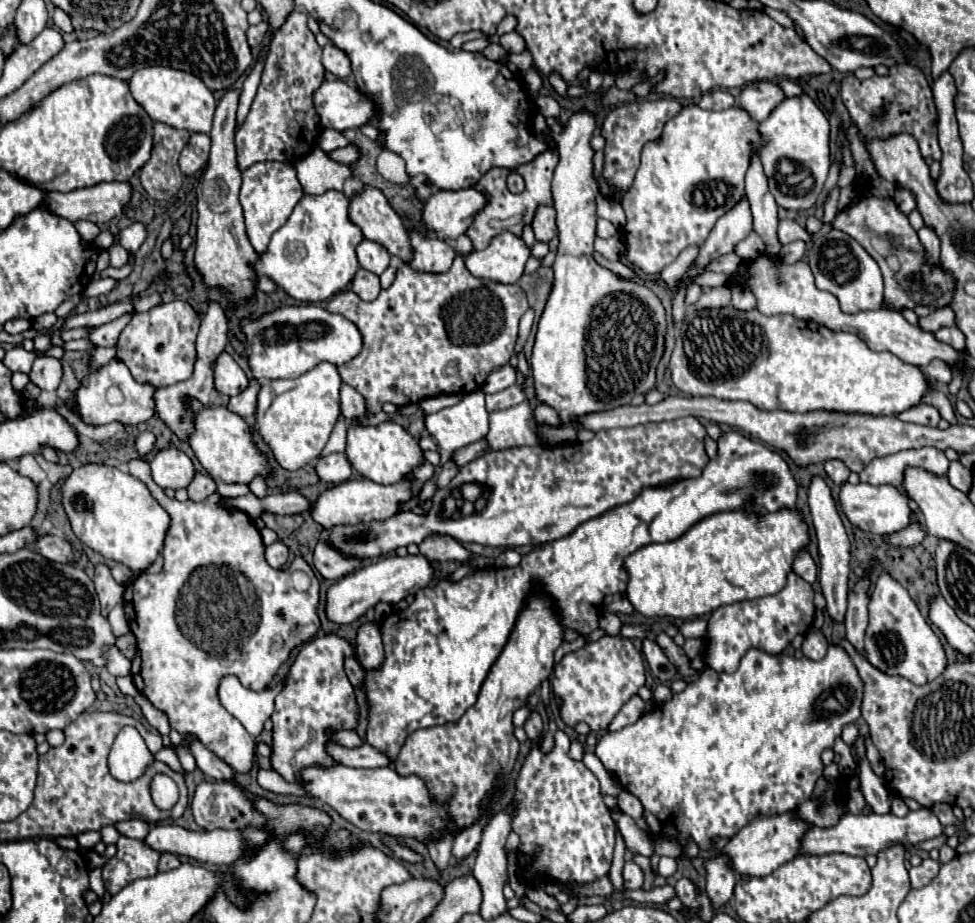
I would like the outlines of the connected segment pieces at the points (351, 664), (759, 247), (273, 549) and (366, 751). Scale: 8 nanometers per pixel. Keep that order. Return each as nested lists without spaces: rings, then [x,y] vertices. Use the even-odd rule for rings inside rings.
[[[345,657],[343,667],[345,667],[345,673],[347,673],[347,677],[349,677],[349,681],[351,681],[353,685],[363,685],[365,671],[361,669],[361,665],[357,663],[355,657]]]
[[[751,231],[747,239],[743,239],[741,243],[735,245],[735,253],[741,259],[755,259],[757,255],[763,253],[763,249],[765,249],[765,243],[763,243],[763,239],[755,231]]]
[[[273,543],[273,545],[269,545],[265,549],[265,559],[267,559],[267,563],[271,567],[281,569],[287,563],[287,559],[289,559],[289,551],[287,551],[285,543]]]
[[[327,743],[327,753],[341,765],[347,765],[347,767],[365,767],[365,769],[373,769],[373,767],[387,767],[391,765],[391,759],[377,751],[375,747],[369,747],[367,743],[361,743],[359,747],[355,749],[347,749],[347,747],[341,747],[337,743]]]

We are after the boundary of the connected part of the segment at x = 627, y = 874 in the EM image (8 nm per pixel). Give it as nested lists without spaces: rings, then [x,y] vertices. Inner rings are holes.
[[[627,861],[623,867],[623,885],[625,889],[641,889],[643,885],[643,871],[637,863]]]

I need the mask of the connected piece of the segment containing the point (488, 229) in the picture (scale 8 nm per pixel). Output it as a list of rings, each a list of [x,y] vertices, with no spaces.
[[[547,149],[541,155],[537,155],[537,159],[533,159],[531,163],[525,163],[519,167],[519,175],[525,179],[525,191],[523,193],[511,193],[507,189],[507,175],[509,171],[505,169],[493,169],[489,173],[485,173],[477,183],[475,189],[481,191],[487,199],[487,205],[475,215],[471,227],[465,231],[465,235],[471,239],[473,249],[485,249],[493,237],[497,237],[503,231],[509,231],[517,237],[521,237],[523,227],[531,225],[535,211],[539,205],[553,205],[553,197],[551,197],[551,179],[553,179],[553,171],[559,163],[559,151],[557,149]]]

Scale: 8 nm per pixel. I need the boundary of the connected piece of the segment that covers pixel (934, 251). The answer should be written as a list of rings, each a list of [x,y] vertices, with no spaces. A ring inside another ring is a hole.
[[[923,227],[917,231],[917,237],[925,249],[925,261],[929,265],[937,265],[939,263],[939,239],[937,239],[937,235],[933,235],[933,231],[929,231],[929,227]]]

